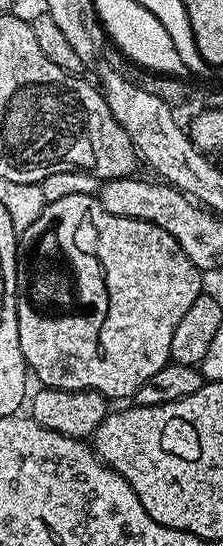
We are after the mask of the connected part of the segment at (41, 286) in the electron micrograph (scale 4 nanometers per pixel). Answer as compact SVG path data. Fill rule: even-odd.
M91 193L65 195L65 199L48 201L41 215L29 227L26 236L55 237L55 245L67 265L75 273L47 273L35 257L19 267L19 293L17 315L19 316L19 338L21 355L27 360L28 370L48 389L92 389L108 399L114 397L134 398L135 392L149 375L157 375L161 367L171 361L169 343L173 343L173 331L181 323L185 311L204 292L204 274L181 251L177 239L169 231L161 231L148 221L129 219L110 214L102 206L98 196ZM79 285L83 289L99 288L103 293L93 303L79 301ZM31 313L87 313L87 317L71 317L71 321L43 321L43 317L31 317Z

